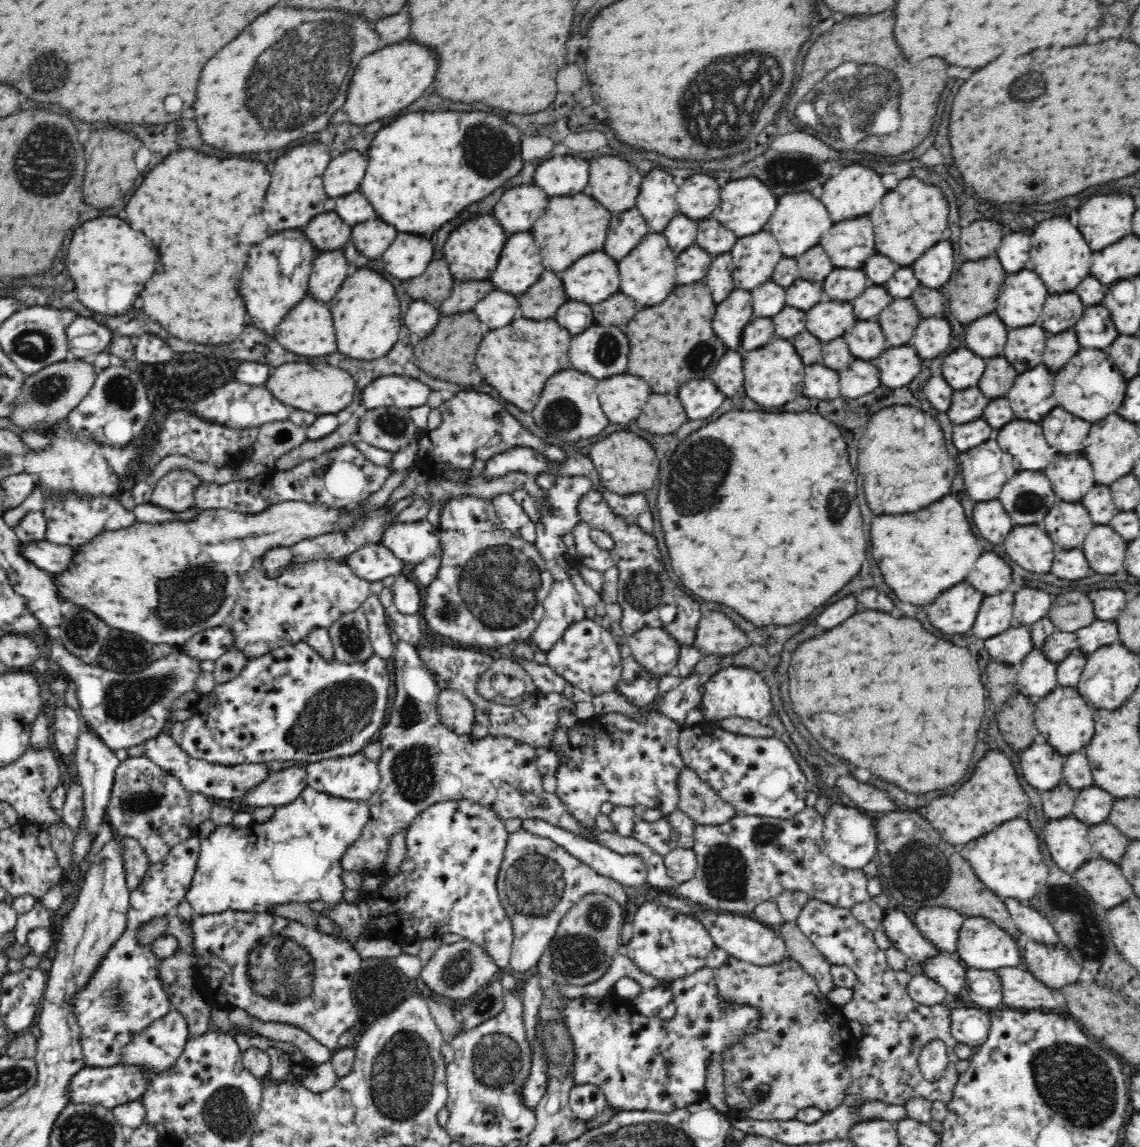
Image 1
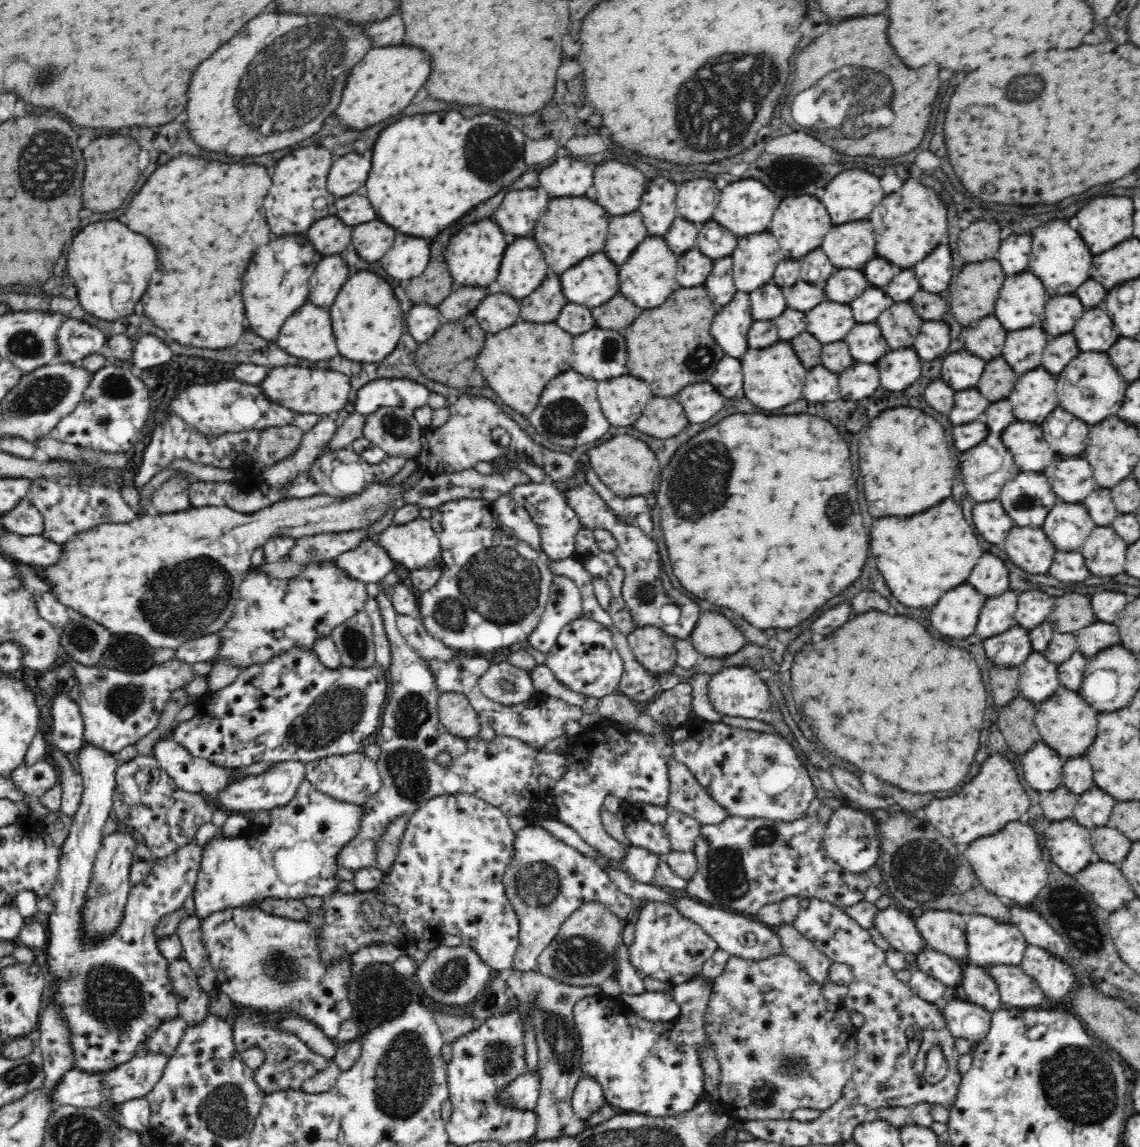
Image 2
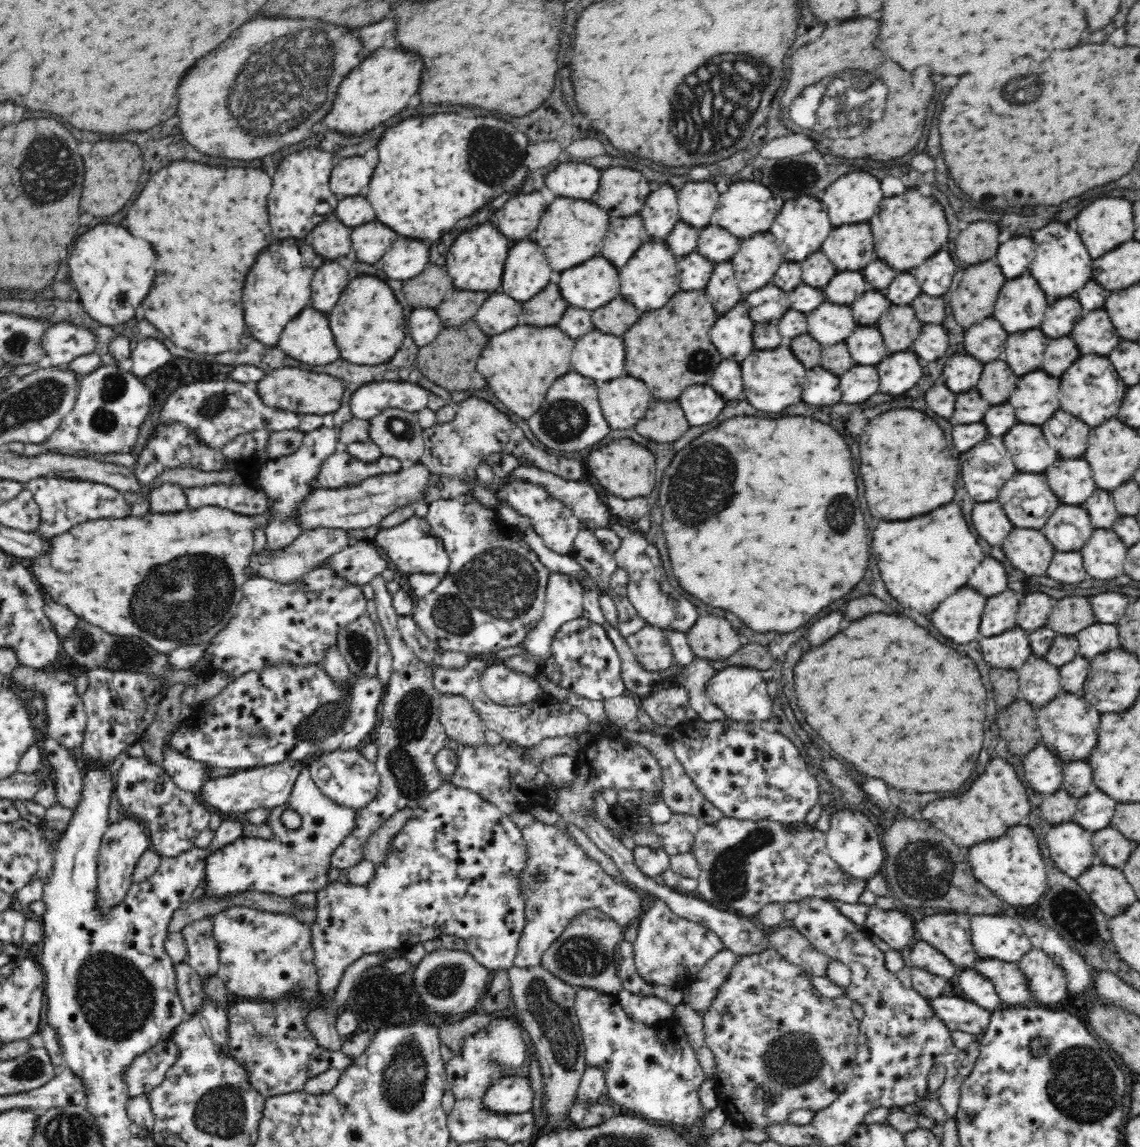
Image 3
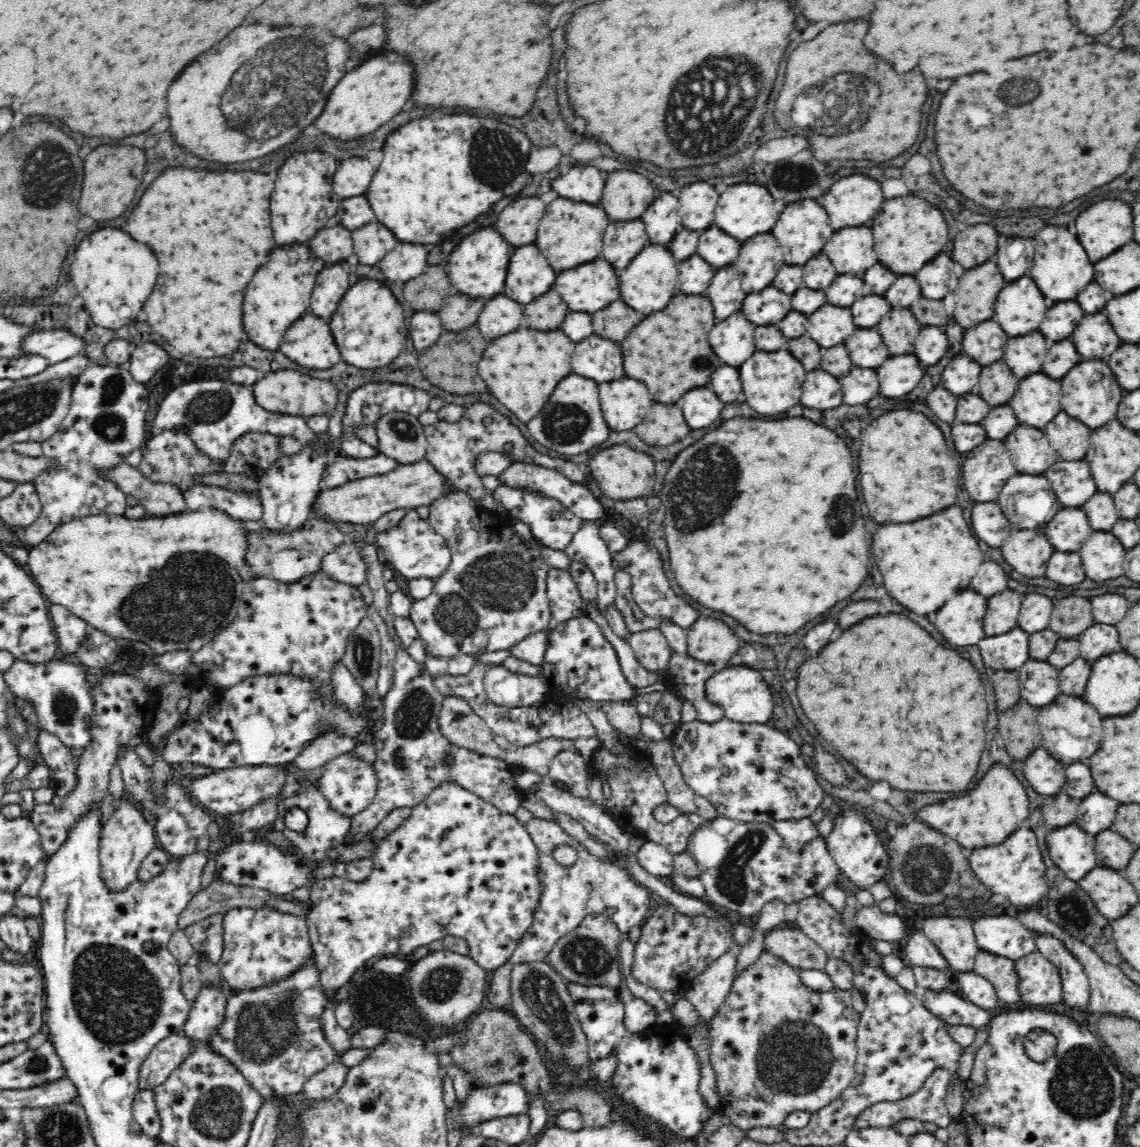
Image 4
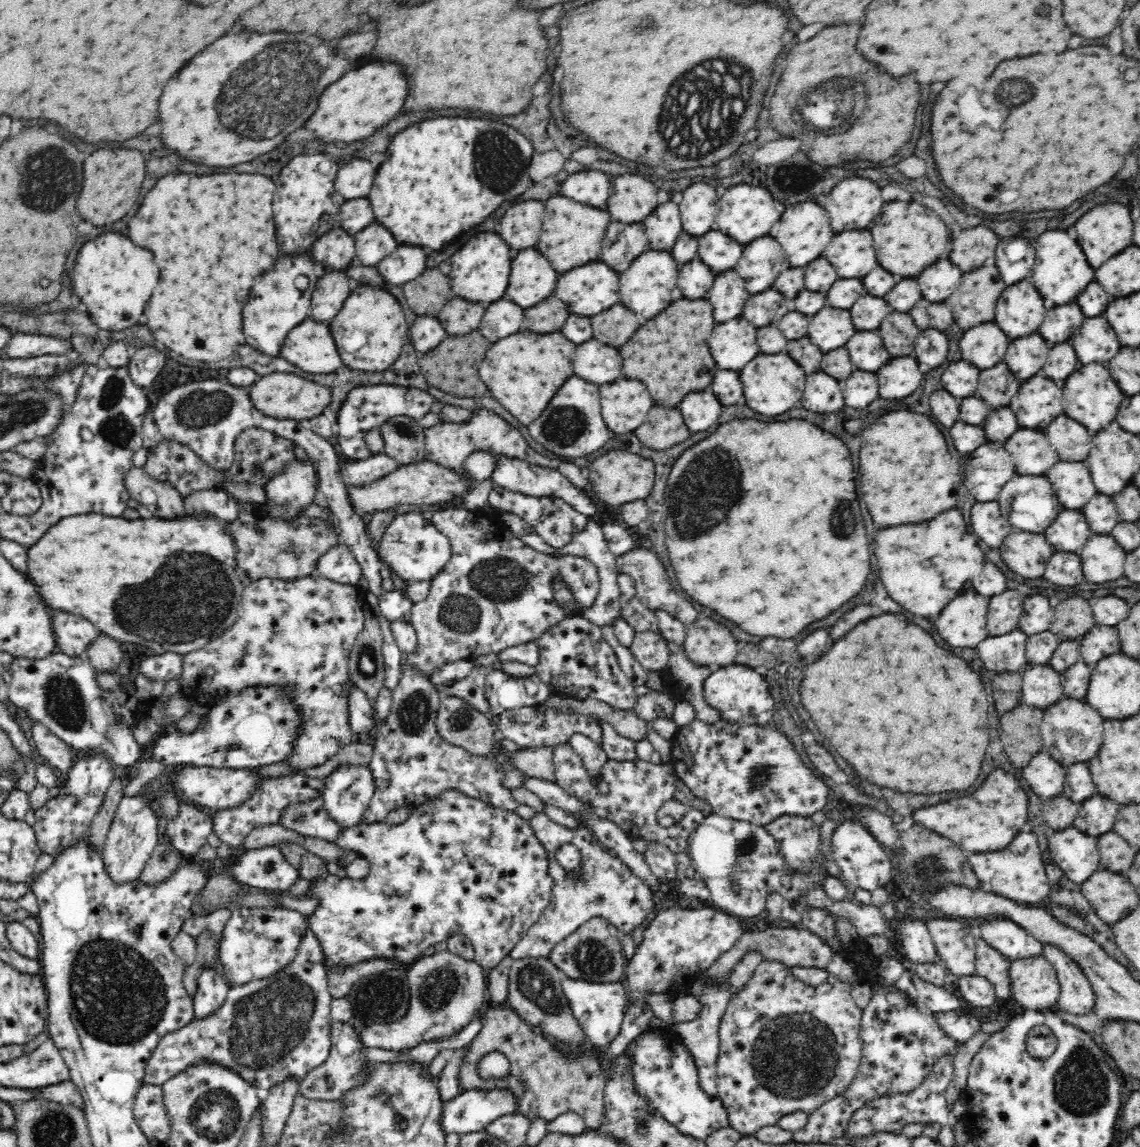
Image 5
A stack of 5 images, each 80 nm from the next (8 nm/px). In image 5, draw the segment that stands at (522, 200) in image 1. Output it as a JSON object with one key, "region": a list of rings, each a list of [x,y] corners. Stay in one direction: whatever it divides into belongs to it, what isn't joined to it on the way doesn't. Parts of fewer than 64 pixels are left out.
{"region":[[[528,200],[508,208],[500,220],[500,236],[510,248],[532,248],[538,242],[544,212],[544,204],[538,200]]]}

